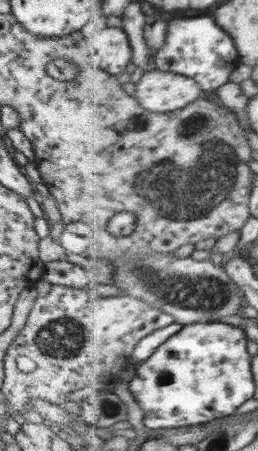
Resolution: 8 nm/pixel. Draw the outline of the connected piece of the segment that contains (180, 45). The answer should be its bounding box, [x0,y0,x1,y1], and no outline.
[153,16,242,91]

